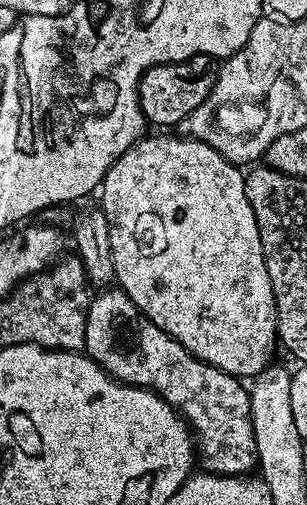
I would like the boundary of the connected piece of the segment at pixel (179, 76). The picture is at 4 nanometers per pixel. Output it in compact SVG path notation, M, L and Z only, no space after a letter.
M191 56L189 60L182 62L170 62L159 64L153 68L147 68L140 77L138 86L138 102L149 125L161 124L161 129L168 130L171 126L178 126L191 112L198 110L202 102L210 94L210 90L216 81L218 64L210 56Z

